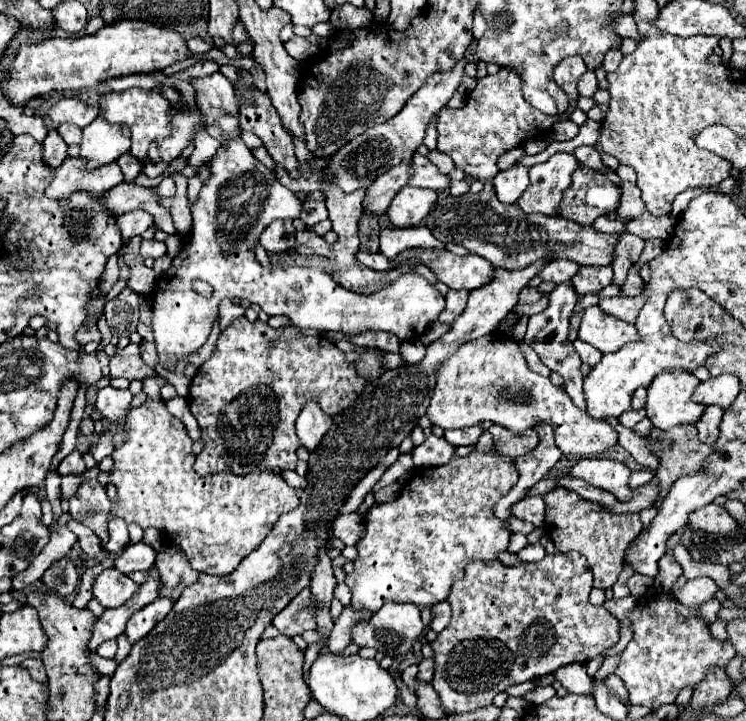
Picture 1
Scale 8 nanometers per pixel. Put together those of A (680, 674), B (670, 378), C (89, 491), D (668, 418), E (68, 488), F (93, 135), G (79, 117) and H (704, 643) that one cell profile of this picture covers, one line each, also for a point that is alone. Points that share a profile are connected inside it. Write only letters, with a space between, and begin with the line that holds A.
A H
B D
C
E
F
G

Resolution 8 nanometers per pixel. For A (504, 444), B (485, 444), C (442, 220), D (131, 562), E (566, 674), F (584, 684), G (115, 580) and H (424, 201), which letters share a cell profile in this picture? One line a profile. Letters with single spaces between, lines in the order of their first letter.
A
B
C
D
E F
G
H

